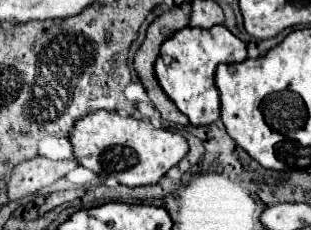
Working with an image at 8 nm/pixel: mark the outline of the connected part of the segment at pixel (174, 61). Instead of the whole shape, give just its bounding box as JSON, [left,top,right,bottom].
[155,26,247,126]

